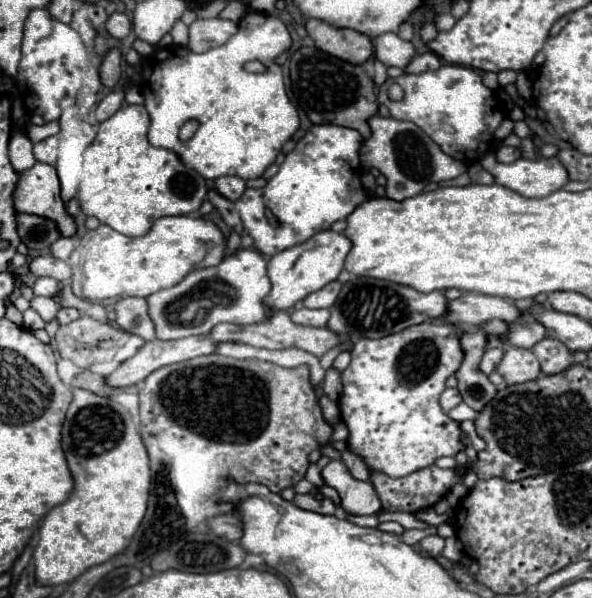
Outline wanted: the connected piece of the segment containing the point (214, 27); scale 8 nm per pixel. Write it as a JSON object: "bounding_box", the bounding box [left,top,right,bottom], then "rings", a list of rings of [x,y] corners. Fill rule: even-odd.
{"bounding_box":[189,19,237,53],"rings":[[[195,19],[189,27],[189,49],[205,53],[217,45],[225,45],[237,33],[237,23],[225,19]]]}

